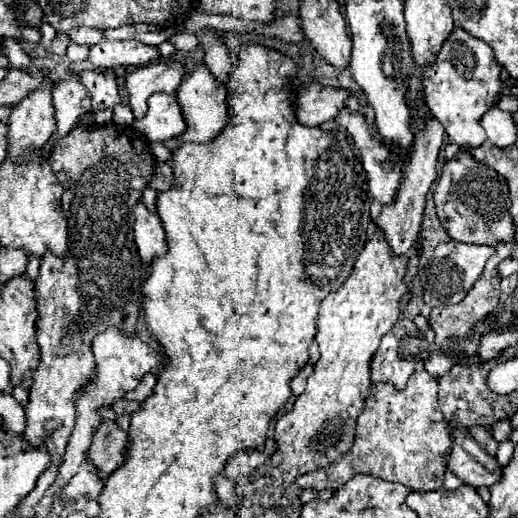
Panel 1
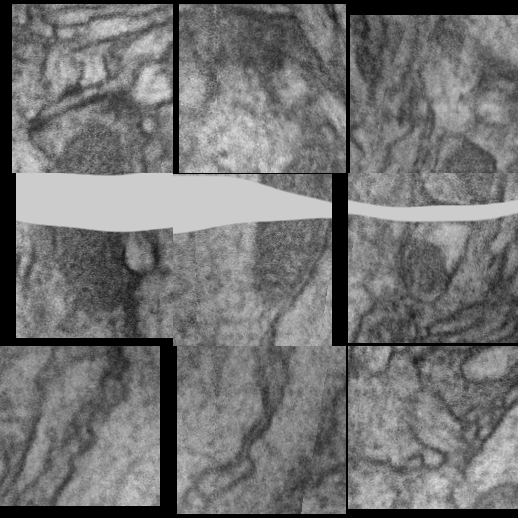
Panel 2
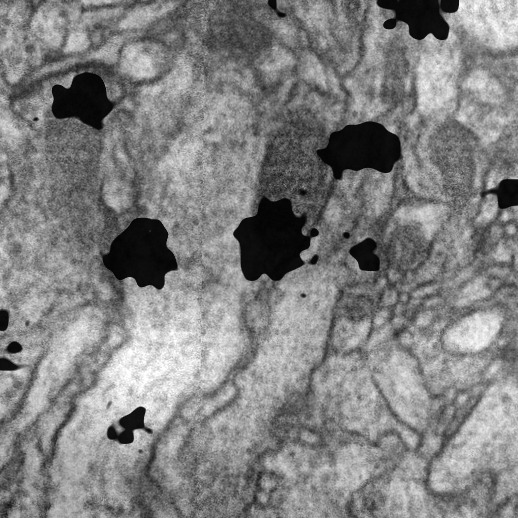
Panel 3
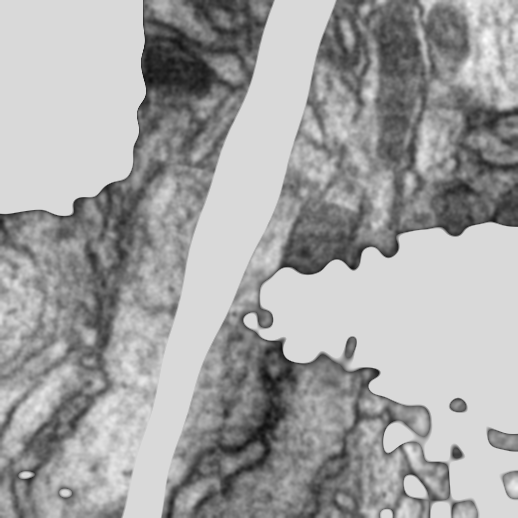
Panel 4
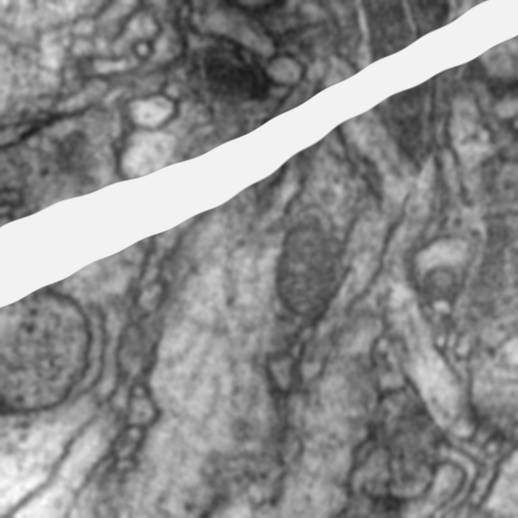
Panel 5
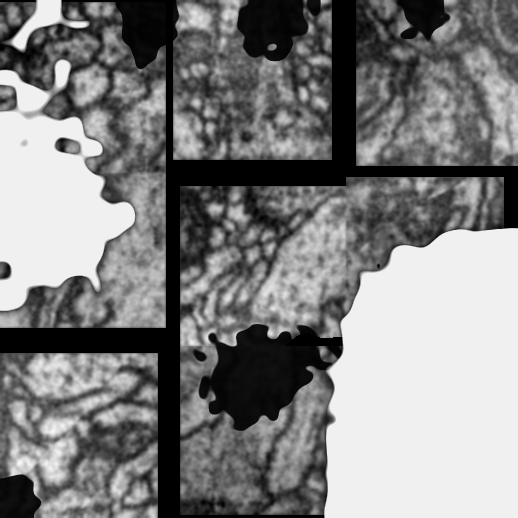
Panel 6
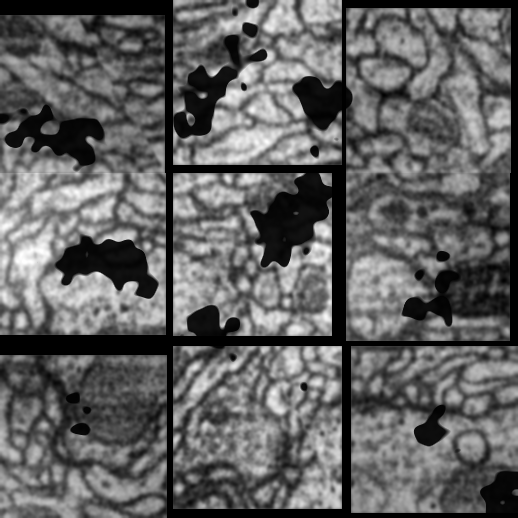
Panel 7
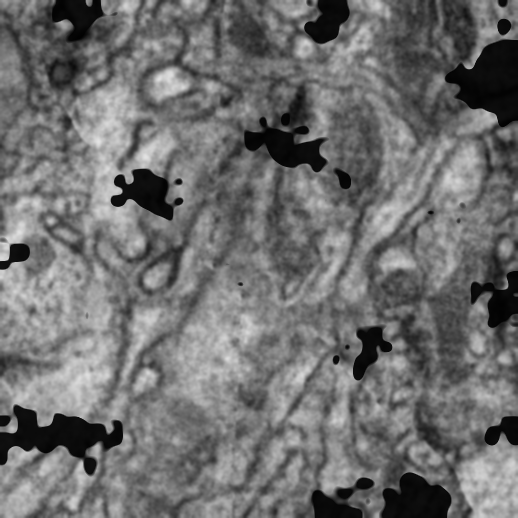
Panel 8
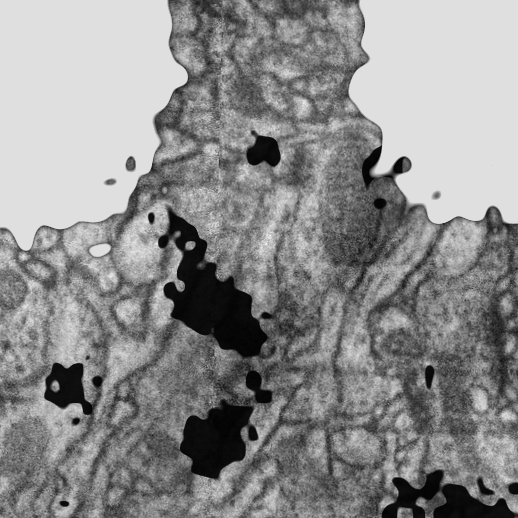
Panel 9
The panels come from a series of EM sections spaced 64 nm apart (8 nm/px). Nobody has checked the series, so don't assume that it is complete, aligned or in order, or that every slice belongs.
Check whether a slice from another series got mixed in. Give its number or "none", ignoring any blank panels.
7

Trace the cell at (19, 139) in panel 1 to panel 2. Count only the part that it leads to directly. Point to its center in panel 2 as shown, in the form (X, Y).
(23, 86)

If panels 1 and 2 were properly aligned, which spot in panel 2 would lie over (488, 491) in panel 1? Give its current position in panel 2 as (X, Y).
(469, 464)

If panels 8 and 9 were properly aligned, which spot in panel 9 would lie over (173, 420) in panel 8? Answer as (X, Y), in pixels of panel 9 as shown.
(149, 454)

